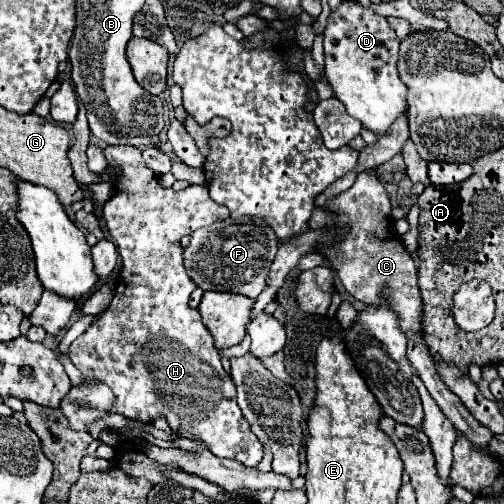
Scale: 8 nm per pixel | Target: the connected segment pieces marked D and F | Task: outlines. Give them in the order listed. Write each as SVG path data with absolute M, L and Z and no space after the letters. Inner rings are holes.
M344 1L338 11L334 11L328 19L328 27L324 33L324 69L326 77L334 89L334 95L344 103L348 115L358 119L368 131L374 135L388 135L392 123L408 113L408 87L400 81L396 61L398 61L398 45L394 29L388 25L384 17L378 17L368 7L362 7L356 1Z
M256 217L226 219L192 233L190 245L184 249L184 265L192 281L204 291L228 291L228 293L240 293L250 299L256 299L268 285L268 271L276 257L276 251L278 251L278 243L272 233L272 227L266 225L266 221L260 221Z

